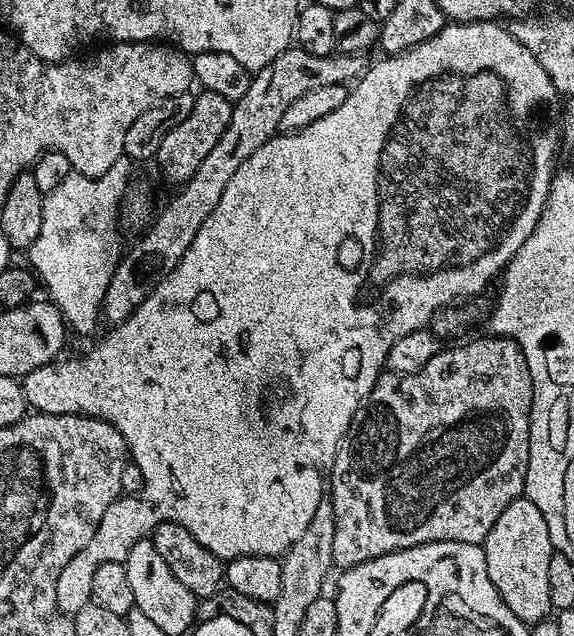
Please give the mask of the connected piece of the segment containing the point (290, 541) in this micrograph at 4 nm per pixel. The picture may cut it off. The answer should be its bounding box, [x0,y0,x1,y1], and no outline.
[22,20,558,614]

